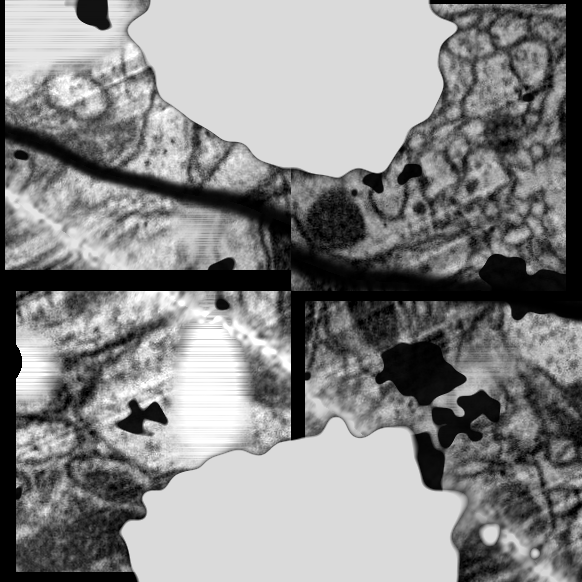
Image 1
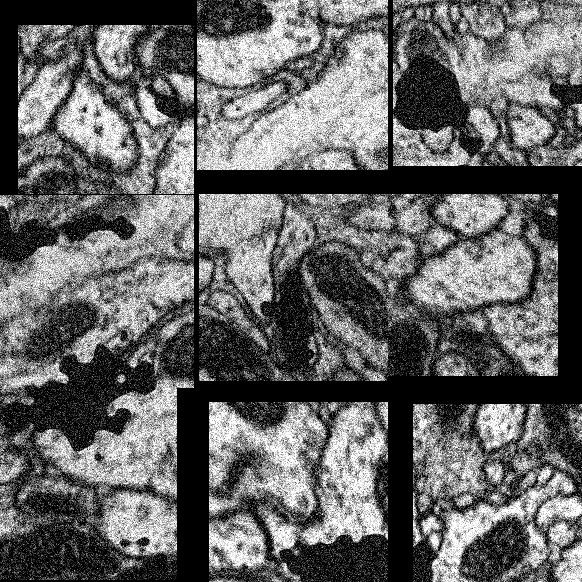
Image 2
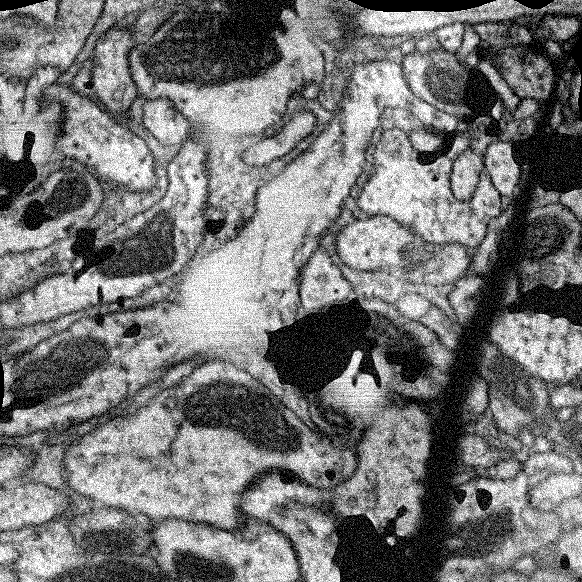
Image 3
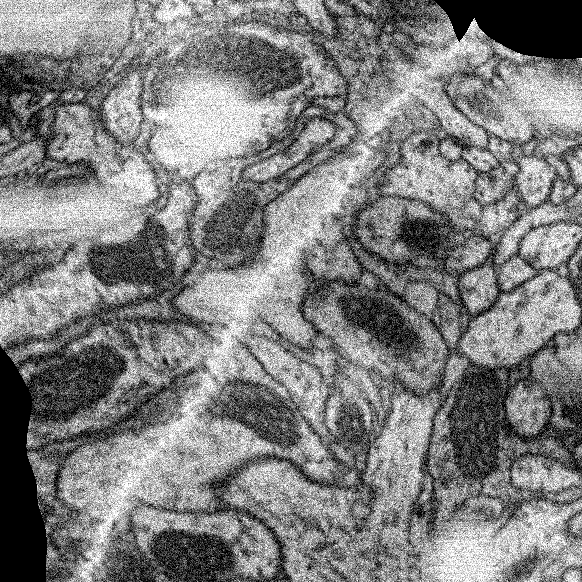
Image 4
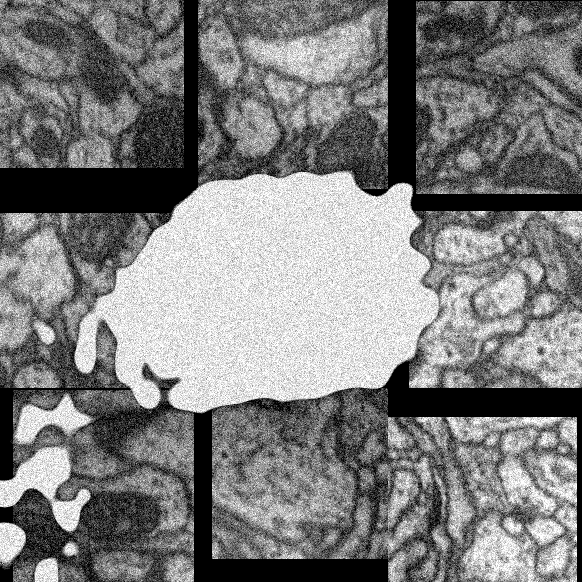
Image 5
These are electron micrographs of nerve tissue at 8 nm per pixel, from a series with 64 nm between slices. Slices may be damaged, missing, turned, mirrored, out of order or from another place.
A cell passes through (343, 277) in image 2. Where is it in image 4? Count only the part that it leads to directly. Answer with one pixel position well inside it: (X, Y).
(381, 332)

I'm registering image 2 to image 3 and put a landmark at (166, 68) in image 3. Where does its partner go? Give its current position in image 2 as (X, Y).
(161, 57)

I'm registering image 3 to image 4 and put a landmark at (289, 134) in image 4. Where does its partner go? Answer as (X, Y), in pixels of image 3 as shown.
(276, 116)

